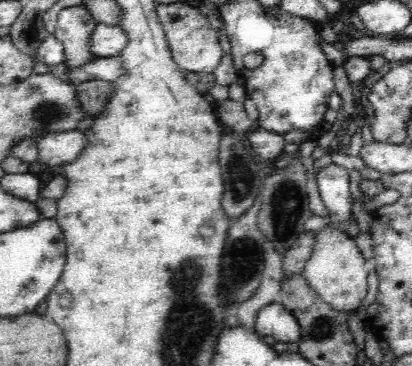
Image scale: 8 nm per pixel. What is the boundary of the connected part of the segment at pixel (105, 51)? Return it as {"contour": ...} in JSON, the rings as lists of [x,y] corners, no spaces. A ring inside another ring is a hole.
{"contour":[[[98,23],[88,35],[88,52],[93,58],[111,57],[120,50],[125,43],[122,31],[114,25]]]}

